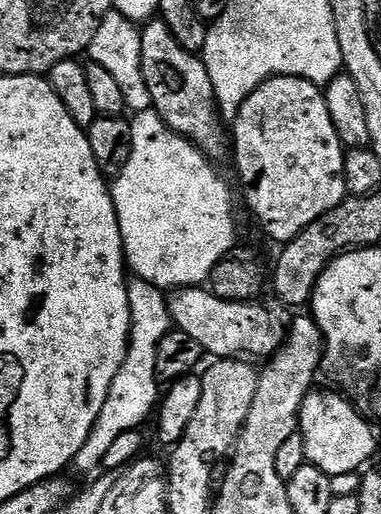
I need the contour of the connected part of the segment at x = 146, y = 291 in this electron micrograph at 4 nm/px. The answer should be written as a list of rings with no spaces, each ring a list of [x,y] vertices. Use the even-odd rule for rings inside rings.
[[[133,277],[127,287],[127,303],[131,307],[129,350],[111,383],[111,391],[107,391],[107,403],[103,403],[103,411],[99,411],[99,417],[95,419],[95,425],[87,435],[87,443],[83,443],[75,458],[75,469],[81,473],[91,473],[89,475],[96,474],[102,468],[104,456],[111,443],[124,432],[140,430],[141,424],[152,413],[154,416],[159,403],[155,351],[159,351],[163,335],[174,328],[173,317],[169,314],[169,297],[166,290],[147,283],[141,277]]]

